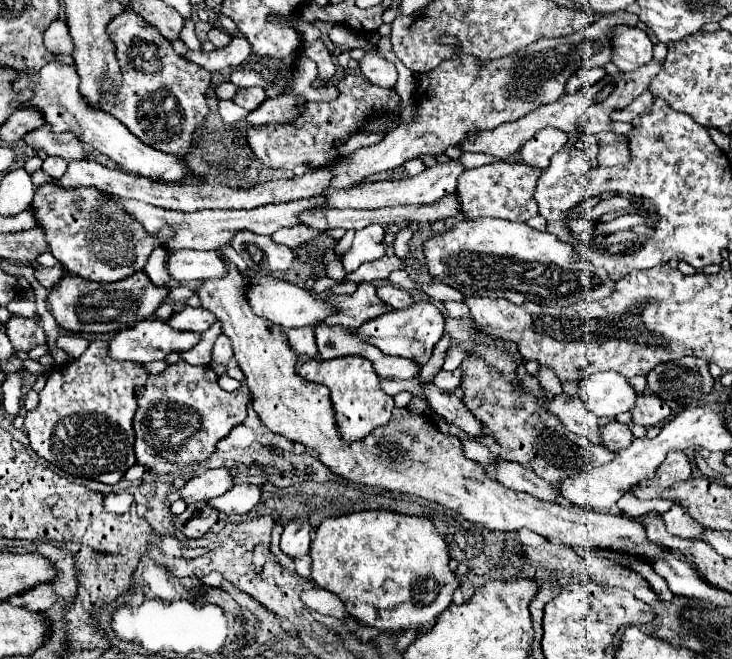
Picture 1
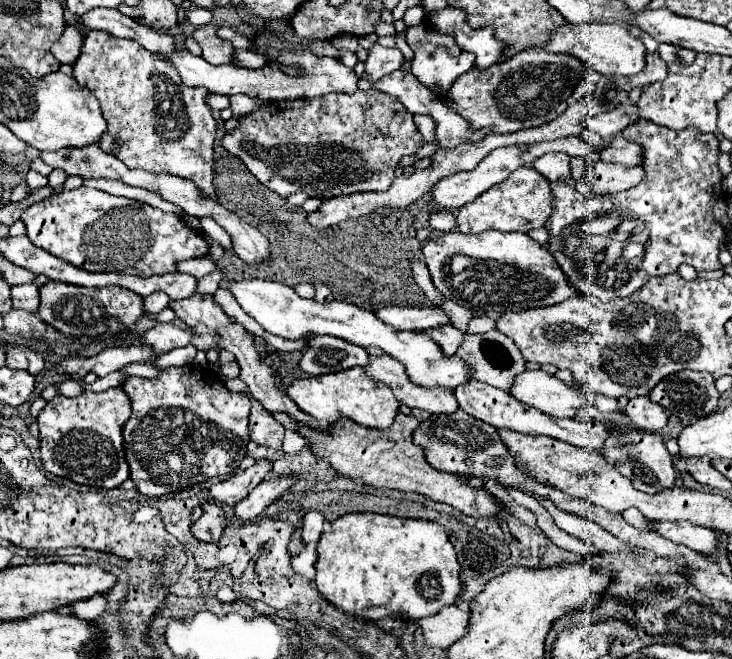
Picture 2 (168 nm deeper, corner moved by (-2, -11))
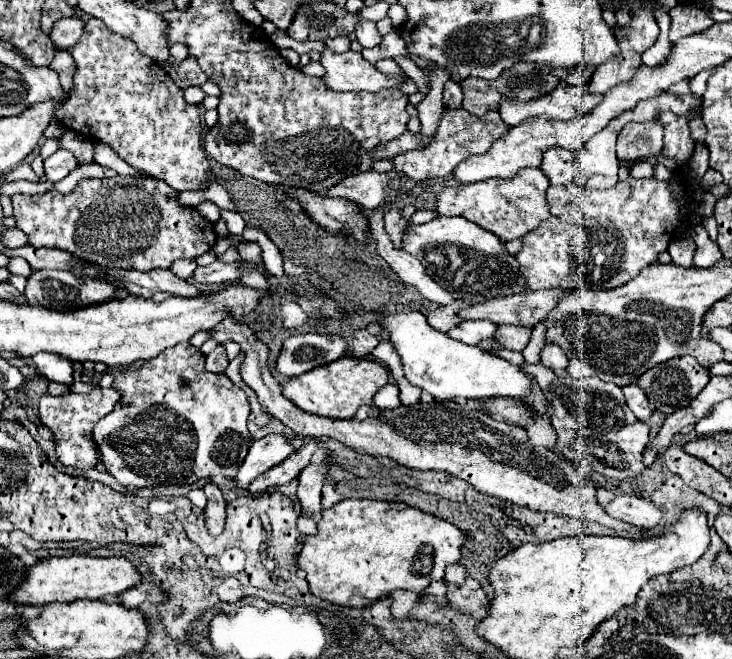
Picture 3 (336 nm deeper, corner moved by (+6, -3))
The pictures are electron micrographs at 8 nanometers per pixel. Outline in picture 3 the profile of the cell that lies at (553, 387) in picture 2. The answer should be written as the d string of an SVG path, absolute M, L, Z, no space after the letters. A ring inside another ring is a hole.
M420 312L384 314L382 326L388 328L392 336L390 342L402 358L406 378L414 386L420 386L422 390L430 392L436 400L484 400L494 396L522 398L530 392L530 380L520 370L520 366L496 358L490 352L480 350L478 346L468 346L460 340L452 340L448 334L430 328Z

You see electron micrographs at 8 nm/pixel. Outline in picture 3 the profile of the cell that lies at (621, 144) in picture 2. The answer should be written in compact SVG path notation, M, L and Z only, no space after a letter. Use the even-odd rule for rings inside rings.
M658 118L656 120L648 120L648 122L632 122L628 126L624 126L618 134L618 144L616 144L616 156L618 160L636 160L640 156L646 156L646 158L652 158L655 156L657 160L672 170L675 168L675 164L672 160L660 155L662 150L662 138L664 138L664 128L660 128L660 122Z

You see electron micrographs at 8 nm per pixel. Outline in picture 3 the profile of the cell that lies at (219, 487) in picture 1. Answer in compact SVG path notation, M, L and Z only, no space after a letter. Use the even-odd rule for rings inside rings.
M268 434L260 440L256 440L252 444L252 448L248 450L248 456L234 480L236 486L242 488L242 486L250 484L256 476L260 476L266 470L270 470L272 466L280 464L296 450L298 450L298 446L292 440L288 440L284 434Z

